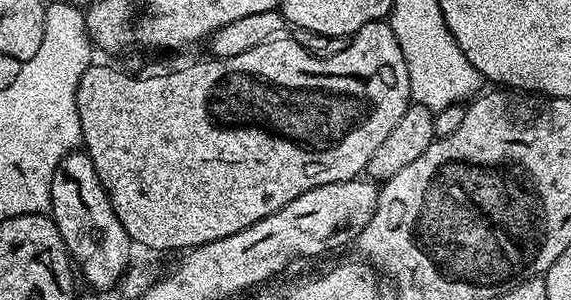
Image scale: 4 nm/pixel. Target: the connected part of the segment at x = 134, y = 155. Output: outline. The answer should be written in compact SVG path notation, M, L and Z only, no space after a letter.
M388 22L368 23L359 29L357 34L348 40L342 51L320 59L309 51L297 47L293 39L278 37L267 43L255 45L255 49L247 49L247 53L239 53L239 57L230 59L210 58L210 63L193 63L182 71L173 71L170 75L149 75L146 79L136 79L133 75L124 75L113 67L97 67L90 65L83 73L77 90L77 112L81 122L81 143L95 165L95 173L108 193L111 205L115 209L115 217L129 234L130 240L149 251L188 252L204 243L219 241L223 237L231 237L231 233L239 233L239 229L247 229L247 225L255 225L255 221L263 221L263 217L271 217L283 205L295 201L303 193L315 189L319 185L342 183L348 179L356 179L362 174L371 161L375 149L395 129L399 117L407 113L411 106L409 94L409 74L407 61L403 57L403 49L399 49L399 41L395 41L395 33Z

